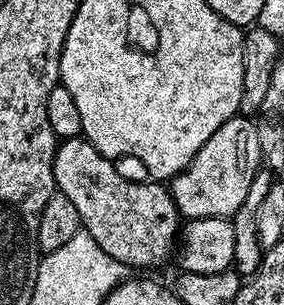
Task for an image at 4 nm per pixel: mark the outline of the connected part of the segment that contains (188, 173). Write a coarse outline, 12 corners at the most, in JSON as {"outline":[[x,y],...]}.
{"outline":[[227,120],[173,179],[183,217],[230,218],[264,159]]}

